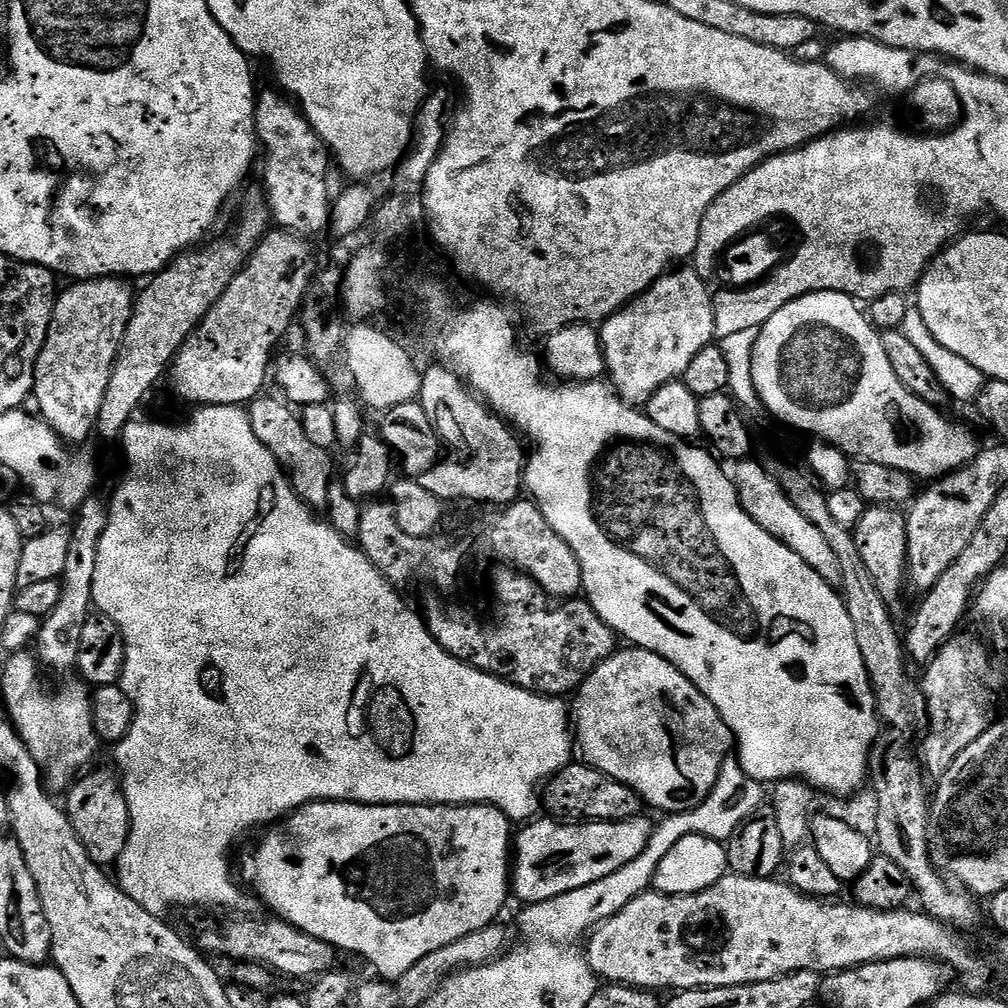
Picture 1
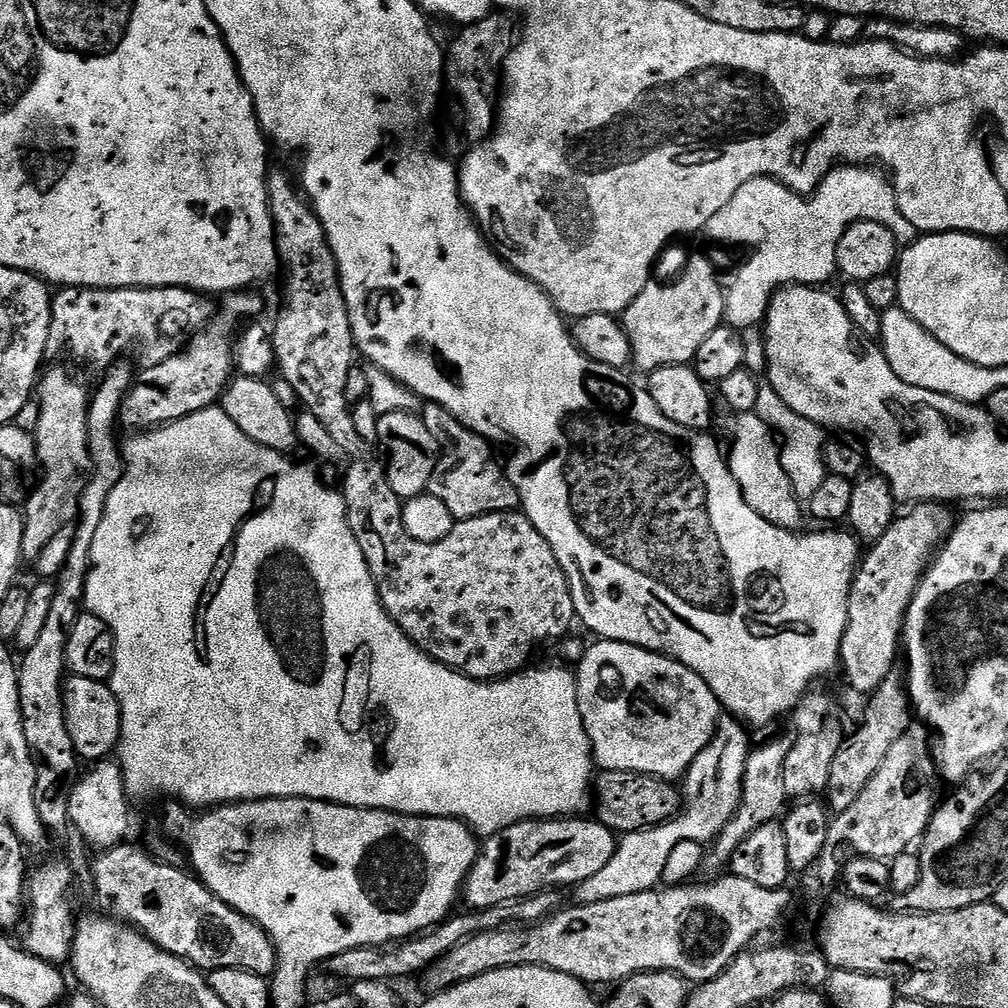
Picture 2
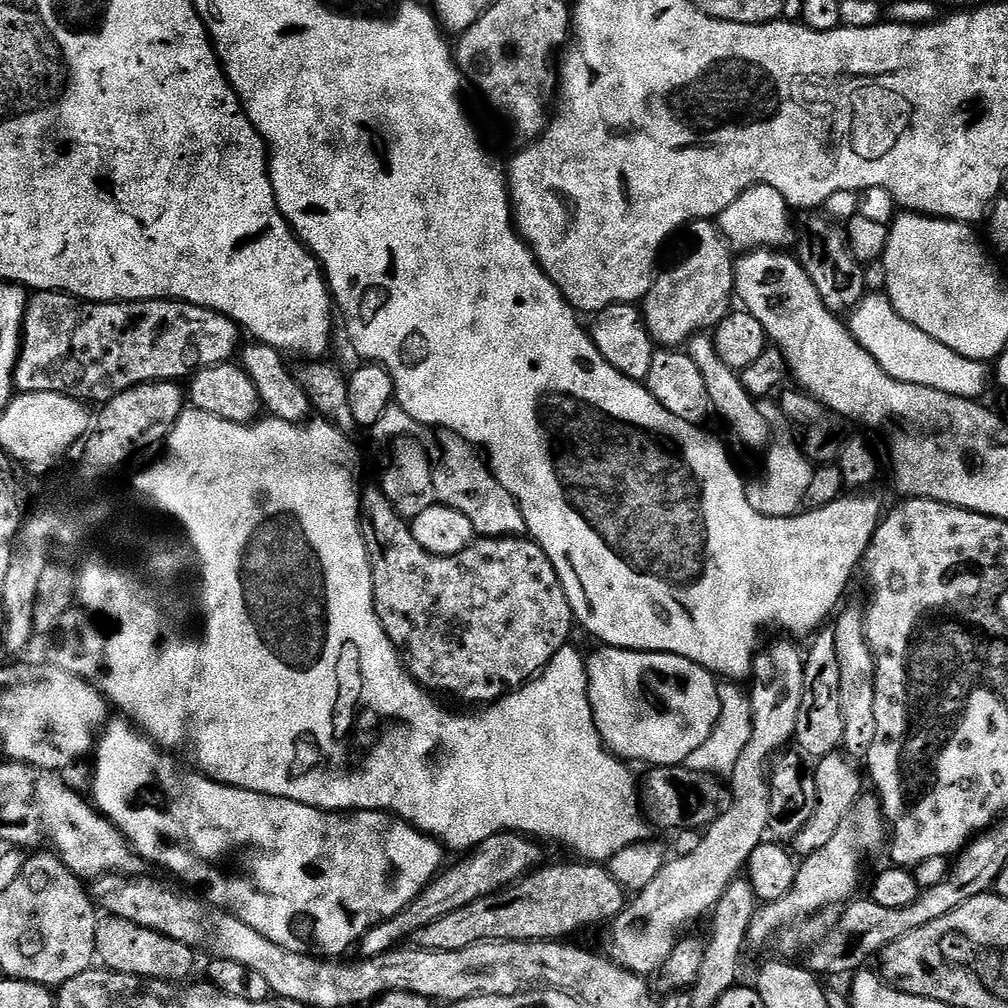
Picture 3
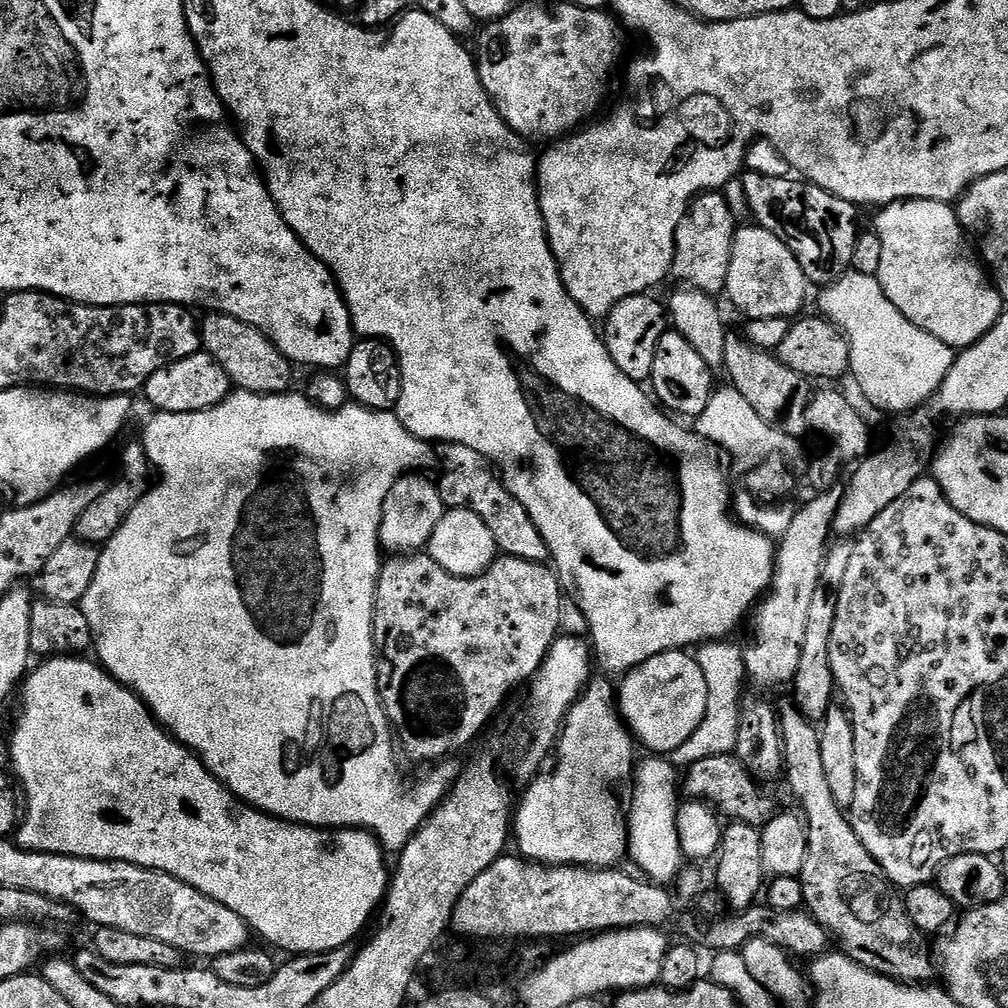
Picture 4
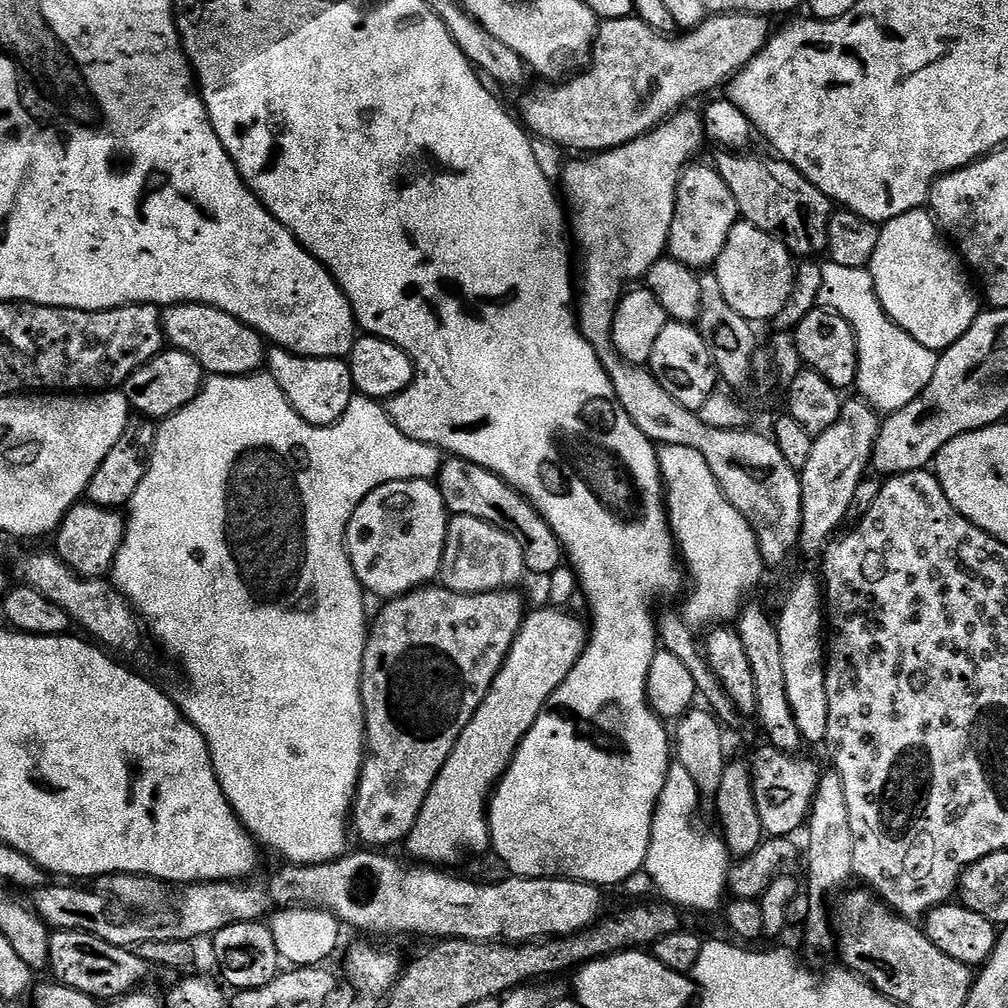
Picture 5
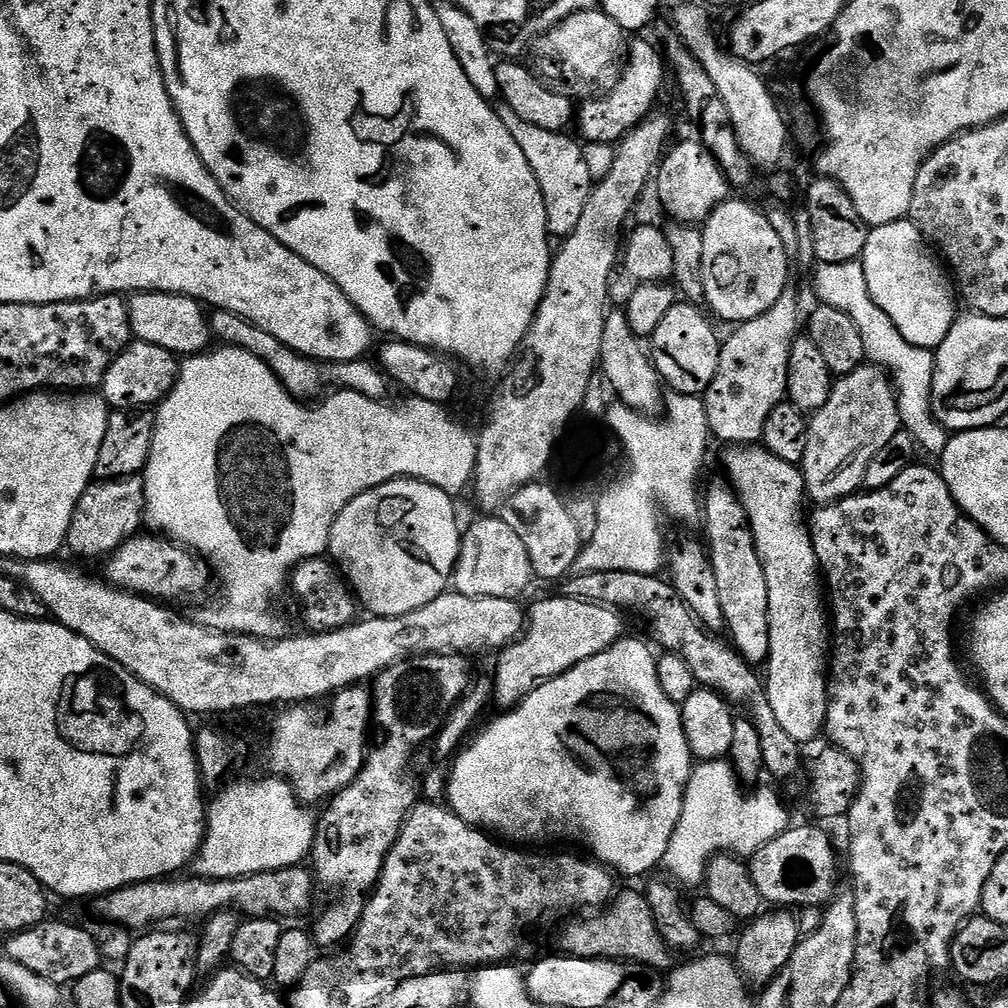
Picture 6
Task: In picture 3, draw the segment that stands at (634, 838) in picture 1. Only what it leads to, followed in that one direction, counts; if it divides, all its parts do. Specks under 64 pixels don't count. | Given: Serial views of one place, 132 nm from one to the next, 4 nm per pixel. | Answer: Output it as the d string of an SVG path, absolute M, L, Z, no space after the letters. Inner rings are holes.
M499 832L496 836L486 838L486 842L471 849L449 872L441 871L420 893L417 900L410 902L389 920L374 925L360 939L359 955L369 958L391 952L393 948L401 947L408 940L411 941L416 932L430 926L430 922L438 918L446 918L446 914L454 914L454 910L462 910L462 906L470 906L478 902L478 898L486 898L490 894L500 892L503 888L510 887L518 880L523 880L541 863L540 852L532 844L535 843L531 839L515 832Z

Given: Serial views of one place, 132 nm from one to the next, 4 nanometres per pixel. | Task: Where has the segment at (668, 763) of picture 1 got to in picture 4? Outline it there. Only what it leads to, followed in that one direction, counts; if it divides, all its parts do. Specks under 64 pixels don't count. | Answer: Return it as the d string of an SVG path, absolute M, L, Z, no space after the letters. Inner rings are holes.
M684 650L663 652L642 662L619 681L618 711L628 731L652 751L649 753L678 751L706 718L706 678L702 666L698 666L695 655Z

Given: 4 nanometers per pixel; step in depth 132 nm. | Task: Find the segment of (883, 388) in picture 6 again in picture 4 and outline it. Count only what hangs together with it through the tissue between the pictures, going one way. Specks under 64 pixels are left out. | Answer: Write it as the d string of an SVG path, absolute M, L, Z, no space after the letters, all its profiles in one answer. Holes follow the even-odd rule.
M836 490L813 495L801 508L792 513L790 530L779 537L776 566L772 583L759 601L756 612L756 637L752 645L744 648L744 670L749 681L760 688L776 688L779 684L791 685L796 679L798 662L802 658L802 641L806 634L810 598L818 587L820 567L828 554L834 536L836 511L841 493Z

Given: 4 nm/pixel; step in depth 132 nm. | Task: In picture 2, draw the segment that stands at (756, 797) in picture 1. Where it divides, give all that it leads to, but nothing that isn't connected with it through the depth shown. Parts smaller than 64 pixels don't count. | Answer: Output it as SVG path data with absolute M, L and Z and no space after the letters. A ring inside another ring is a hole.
M728 714L721 715L720 726L716 729L716 736L708 743L706 750L702 750L702 754L696 756L683 777L682 814L675 816L673 820L666 821L665 824L659 824L641 832L630 832L621 835L616 845L614 858L610 858L610 862L606 862L606 867L598 870L598 874L594 874L594 878L586 878L586 882L575 885L574 893L576 892L576 898L574 900L576 904L596 904L599 900L622 898L626 894L651 892L663 881L666 861L670 859L674 846L677 846L678 843L689 844L690 842L707 845L709 842L715 841L726 826L726 822L730 822L730 818L734 818L734 814L740 805L742 790L744 789L746 762L750 751L747 731L749 732L749 729L741 721Z

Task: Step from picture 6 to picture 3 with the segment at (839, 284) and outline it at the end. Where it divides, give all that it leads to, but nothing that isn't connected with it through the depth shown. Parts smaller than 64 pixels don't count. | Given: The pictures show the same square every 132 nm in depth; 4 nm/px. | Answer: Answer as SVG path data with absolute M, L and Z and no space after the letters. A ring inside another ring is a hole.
M865 295L851 309L851 316L852 337L872 355L874 362L878 362L882 370L886 370L886 374L890 374L890 378L942 390L946 394L961 396L967 400L976 400L987 390L988 380L990 384L990 368L985 361L966 358L950 350L950 346L942 346L942 342L930 338L930 334L922 334L918 326L906 322L906 318L896 313L887 295Z

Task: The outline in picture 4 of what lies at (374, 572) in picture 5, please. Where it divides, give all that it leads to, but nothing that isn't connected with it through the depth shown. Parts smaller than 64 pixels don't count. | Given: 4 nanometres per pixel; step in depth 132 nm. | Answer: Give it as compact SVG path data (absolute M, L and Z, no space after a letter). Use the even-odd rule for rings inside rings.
M409 474L401 476L394 482L394 486L386 494L386 502L382 506L380 522L380 547L388 554L416 554L427 549L430 538L434 534L434 526L438 526L440 519L444 517L445 506L440 497L440 491L436 489L431 479L427 480L424 474Z

